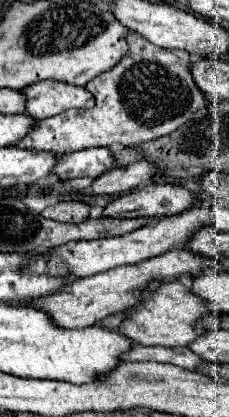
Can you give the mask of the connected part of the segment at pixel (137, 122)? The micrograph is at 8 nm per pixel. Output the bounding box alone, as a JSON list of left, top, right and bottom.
[18,32,208,154]

